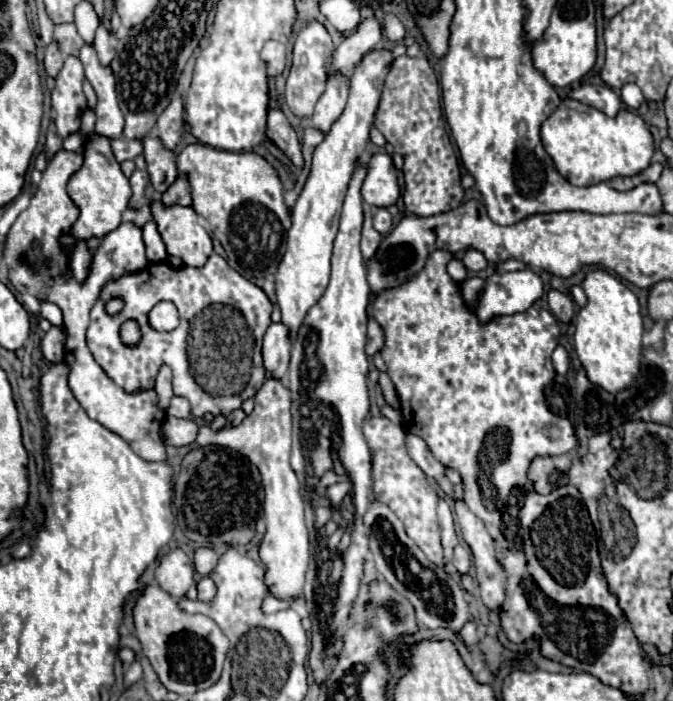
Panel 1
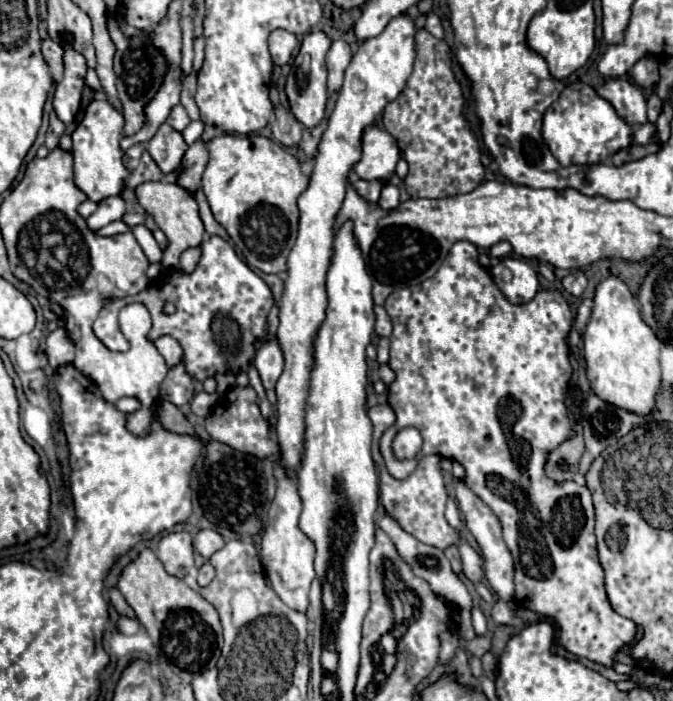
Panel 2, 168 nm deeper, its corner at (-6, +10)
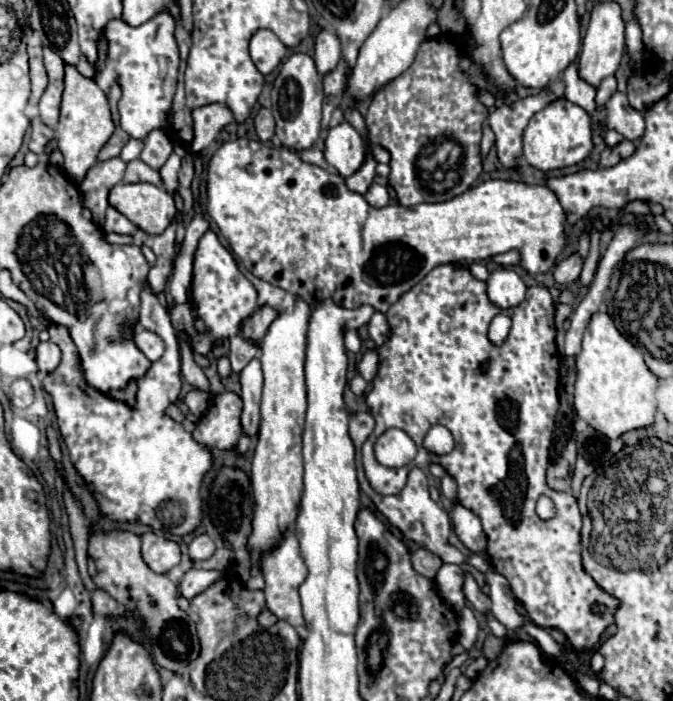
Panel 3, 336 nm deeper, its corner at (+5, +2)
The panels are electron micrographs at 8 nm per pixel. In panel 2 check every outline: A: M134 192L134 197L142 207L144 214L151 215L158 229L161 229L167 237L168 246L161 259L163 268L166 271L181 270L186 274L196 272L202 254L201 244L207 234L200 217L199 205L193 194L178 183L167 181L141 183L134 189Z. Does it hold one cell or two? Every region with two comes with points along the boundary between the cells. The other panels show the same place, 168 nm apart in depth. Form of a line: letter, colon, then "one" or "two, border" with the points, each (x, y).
A: two, border (200, 245), (187, 248), (179, 256), (180, 269)

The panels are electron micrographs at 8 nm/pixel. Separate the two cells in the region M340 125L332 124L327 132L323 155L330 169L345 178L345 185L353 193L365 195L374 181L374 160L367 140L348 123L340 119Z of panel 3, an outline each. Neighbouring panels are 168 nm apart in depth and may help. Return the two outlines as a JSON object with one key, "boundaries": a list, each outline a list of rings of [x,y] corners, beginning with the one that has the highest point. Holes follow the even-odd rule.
{"boundaries":[[[[348,120],[340,121],[340,125],[335,127],[334,123],[327,129],[323,155],[330,169],[347,178],[364,165],[369,147],[367,140]]],[[[368,148],[364,165],[362,165],[356,173],[345,178],[345,185],[348,187],[348,190],[364,196],[366,192],[368,192],[370,185],[375,183],[374,170],[376,166],[377,161],[374,160],[371,150]]]]}

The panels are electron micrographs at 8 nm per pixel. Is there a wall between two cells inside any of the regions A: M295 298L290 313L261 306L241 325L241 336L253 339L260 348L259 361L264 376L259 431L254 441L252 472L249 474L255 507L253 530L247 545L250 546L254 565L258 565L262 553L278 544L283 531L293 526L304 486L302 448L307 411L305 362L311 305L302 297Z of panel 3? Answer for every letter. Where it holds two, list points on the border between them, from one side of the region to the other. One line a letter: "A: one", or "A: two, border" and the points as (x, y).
A: two, border (279, 311), (267, 327), (258, 344)

